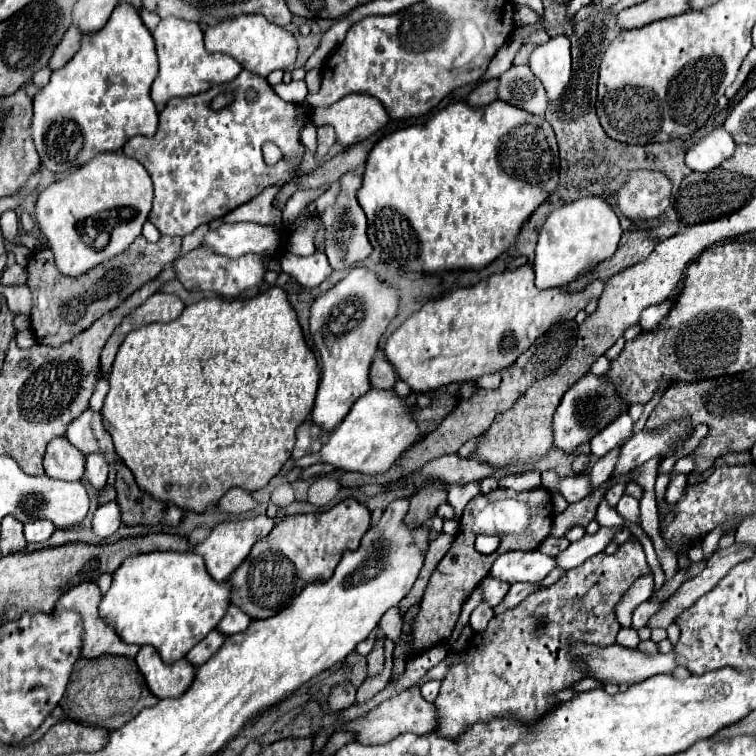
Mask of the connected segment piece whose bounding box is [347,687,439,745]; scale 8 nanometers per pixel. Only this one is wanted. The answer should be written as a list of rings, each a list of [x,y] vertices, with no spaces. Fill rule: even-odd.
[[[411,687],[395,697],[391,697],[389,701],[381,703],[379,707],[375,707],[371,713],[347,723],[355,729],[357,733],[357,741],[367,743],[367,745],[379,745],[379,743],[387,743],[393,737],[401,735],[401,733],[415,733],[415,735],[425,735],[437,729],[439,717],[437,717],[437,709],[435,703],[429,703],[421,697],[419,687]]]

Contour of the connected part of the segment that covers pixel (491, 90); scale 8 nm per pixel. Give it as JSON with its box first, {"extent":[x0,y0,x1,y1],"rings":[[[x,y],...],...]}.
{"extent":[467,79,499,107],"rings":[[[489,79],[489,81],[479,83],[471,91],[471,95],[467,97],[467,103],[471,107],[485,107],[485,105],[489,105],[491,101],[497,99],[497,85],[499,85],[499,79]]]}

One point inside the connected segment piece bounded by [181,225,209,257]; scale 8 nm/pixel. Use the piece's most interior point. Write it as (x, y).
(195, 239)

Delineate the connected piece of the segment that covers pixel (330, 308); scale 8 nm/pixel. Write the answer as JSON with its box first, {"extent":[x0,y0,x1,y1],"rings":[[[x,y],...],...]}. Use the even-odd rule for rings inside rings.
{"extent":[309,267,397,431],"rings":[[[365,267],[351,269],[345,279],[341,279],[313,303],[309,329],[321,357],[321,383],[311,413],[315,425],[333,431],[351,411],[353,403],[371,389],[371,361],[387,323],[391,323],[397,315],[397,307],[397,287],[385,285],[377,279],[375,271]]]}

